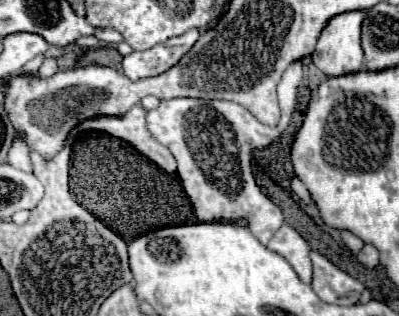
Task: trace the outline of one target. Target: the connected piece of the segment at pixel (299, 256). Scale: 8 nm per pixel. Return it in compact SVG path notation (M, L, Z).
M283 224L269 240L267 248L281 254L305 284L311 282L311 260L309 260L311 248L295 228L291 228L289 224Z

